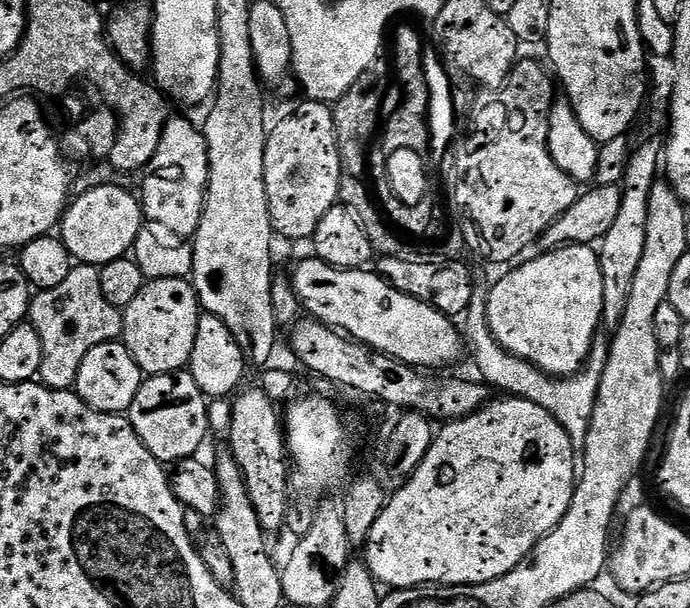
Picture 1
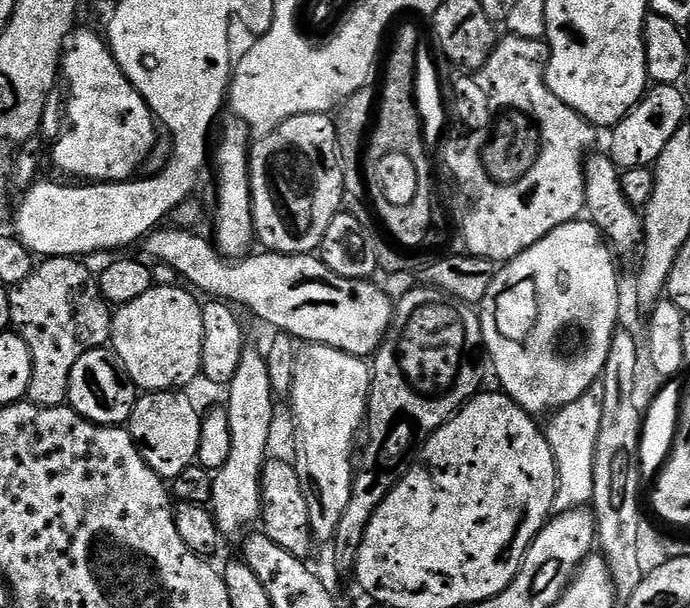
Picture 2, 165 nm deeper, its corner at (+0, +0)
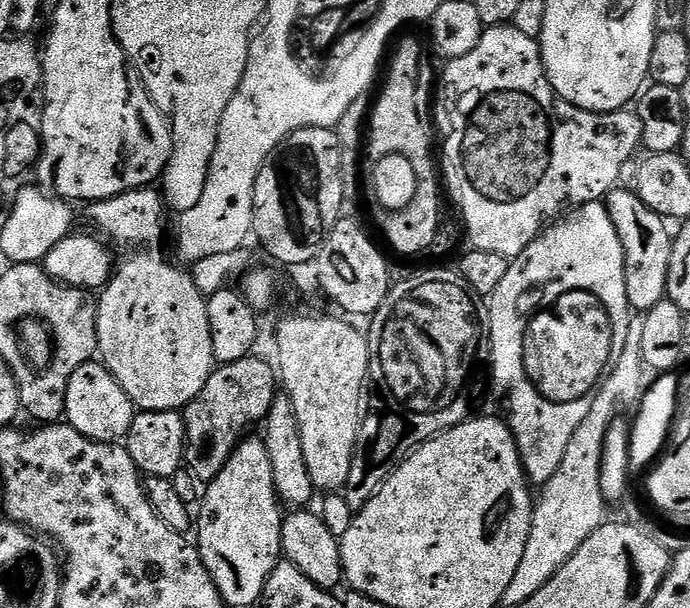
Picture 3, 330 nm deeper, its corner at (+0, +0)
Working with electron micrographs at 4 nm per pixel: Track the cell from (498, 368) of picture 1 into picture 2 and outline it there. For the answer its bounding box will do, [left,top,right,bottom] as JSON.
[544,383,602,513]

